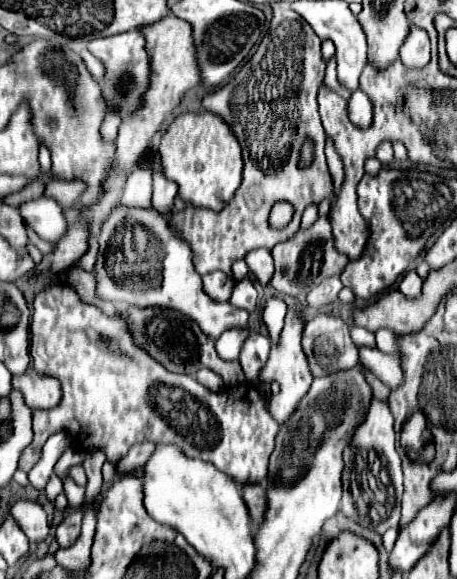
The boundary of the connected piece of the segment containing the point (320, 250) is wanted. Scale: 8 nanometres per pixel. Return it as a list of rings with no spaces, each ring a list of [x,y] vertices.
[[[321,215],[309,229],[299,229],[291,239],[277,243],[271,249],[273,261],[275,261],[275,273],[271,277],[271,287],[275,287],[279,293],[291,295],[295,299],[303,299],[315,285],[319,285],[325,277],[341,275],[343,267],[347,265],[347,255],[341,253],[335,247],[335,235],[331,231],[331,219],[329,215]]]

